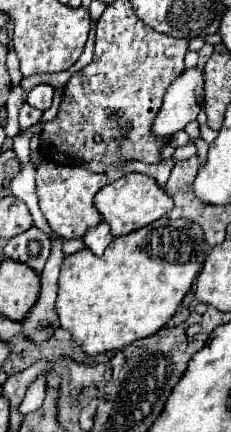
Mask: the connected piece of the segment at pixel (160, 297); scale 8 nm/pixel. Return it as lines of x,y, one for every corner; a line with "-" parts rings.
164,216
148,226
142,226
140,230
114,238
102,256
94,256
88,248
66,256
60,270
56,298
60,326
70,330
74,340
90,356
108,350
120,350
134,340
156,334
178,312
210,250
212,248
206,244
204,232
198,224
184,218
172,220

